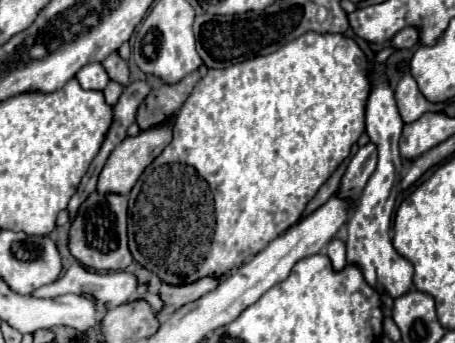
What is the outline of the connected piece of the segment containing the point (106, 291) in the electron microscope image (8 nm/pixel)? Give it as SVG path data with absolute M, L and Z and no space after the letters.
M73 264L63 278L55 284L39 288L33 296L53 298L61 294L83 294L95 300L97 312L107 312L109 308L117 308L135 296L137 280L127 272L87 272L81 264Z

